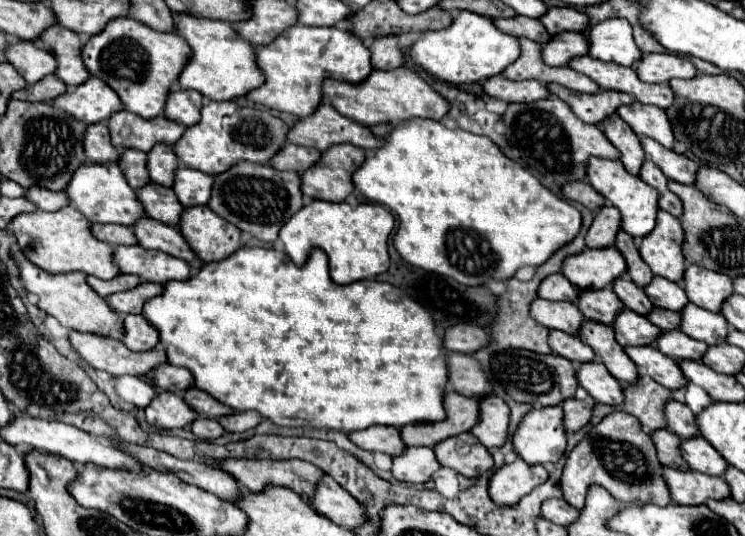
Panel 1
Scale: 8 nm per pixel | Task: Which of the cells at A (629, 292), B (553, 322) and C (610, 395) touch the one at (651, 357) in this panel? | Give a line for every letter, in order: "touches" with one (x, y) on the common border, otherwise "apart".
A: apart
B: apart
C: apart

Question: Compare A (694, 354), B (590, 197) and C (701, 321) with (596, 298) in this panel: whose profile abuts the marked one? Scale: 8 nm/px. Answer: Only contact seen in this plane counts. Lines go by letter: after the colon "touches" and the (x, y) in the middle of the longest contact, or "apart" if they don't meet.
A: apart
B: apart
C: apart

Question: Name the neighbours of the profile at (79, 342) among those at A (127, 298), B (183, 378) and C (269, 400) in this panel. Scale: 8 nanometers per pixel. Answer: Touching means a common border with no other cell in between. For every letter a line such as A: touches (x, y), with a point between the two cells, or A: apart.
A: apart
B: touches (158, 365)
C: touches (165, 351)

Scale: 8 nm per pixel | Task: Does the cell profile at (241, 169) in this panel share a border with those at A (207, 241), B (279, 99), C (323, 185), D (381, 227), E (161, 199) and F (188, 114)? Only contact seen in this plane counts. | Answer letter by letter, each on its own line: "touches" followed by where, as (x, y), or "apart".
A: touches (226, 220)
B: apart
C: touches (301, 186)
D: touches (288, 221)
E: apart
F: apart

